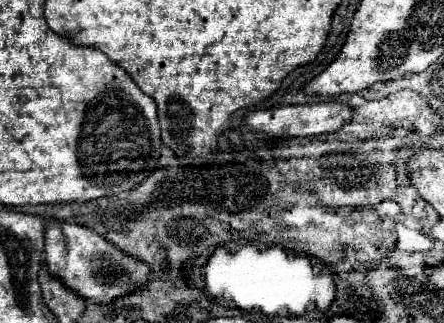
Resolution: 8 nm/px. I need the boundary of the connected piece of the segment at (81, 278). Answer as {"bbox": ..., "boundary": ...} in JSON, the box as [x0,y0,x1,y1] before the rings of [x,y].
{"bbox":[45,219,149,303],"boundary":[[[59,219],[47,221],[45,261],[55,277],[59,277],[69,289],[77,291],[77,295],[91,299],[93,303],[109,303],[111,299],[135,291],[149,277],[149,267],[145,263],[125,255],[93,229],[79,227],[77,223],[67,223]]]}

